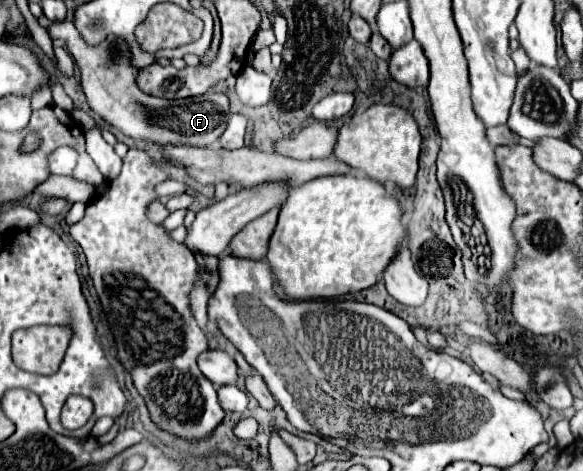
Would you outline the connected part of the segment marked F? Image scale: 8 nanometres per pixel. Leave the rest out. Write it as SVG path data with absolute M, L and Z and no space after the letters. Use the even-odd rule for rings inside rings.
M73 22L51 24L51 26L47 26L47 32L49 32L51 40L61 38L67 44L69 54L73 56L73 60L75 60L75 64L79 68L81 86L83 86L83 92L85 92L85 96L89 100L89 106L105 122L109 122L111 126L119 128L123 134L127 134L131 138L139 138L139 140L151 140L155 144L205 144L205 146L211 146L225 132L227 122L229 122L229 98L227 98L225 92L211 90L211 92L207 92L203 96L195 96L195 98L187 98L187 100L161 100L161 98L147 96L135 84L137 70L133 70L131 64L129 64L129 50L127 50L123 40L111 36L103 44L91 48L91 46L87 46L83 42L83 38L79 36L79 32L77 32Z

